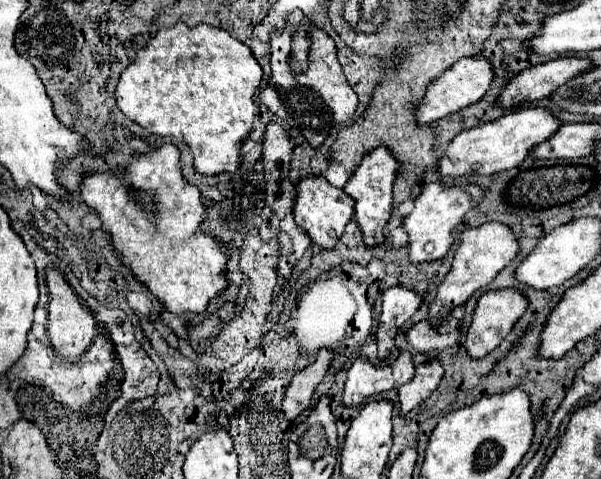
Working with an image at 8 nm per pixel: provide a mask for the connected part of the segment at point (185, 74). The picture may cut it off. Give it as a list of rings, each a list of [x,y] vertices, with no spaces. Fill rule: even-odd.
[[[177,22],[175,26],[161,28],[157,36],[153,36],[153,40],[149,40],[149,44],[137,52],[135,62],[121,72],[115,88],[115,100],[127,118],[151,134],[173,136],[187,144],[193,152],[199,174],[235,172],[241,164],[241,142],[253,128],[253,94],[261,84],[261,76],[263,70],[253,58],[251,50],[229,36],[229,32],[209,24],[197,24],[189,28],[183,22]]]

